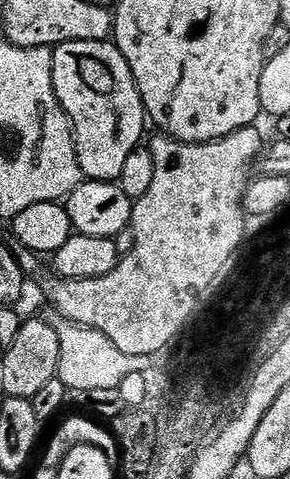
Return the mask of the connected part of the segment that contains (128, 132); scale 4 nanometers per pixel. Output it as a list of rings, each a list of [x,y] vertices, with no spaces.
[[[110,40],[64,42],[53,49],[53,54],[52,82],[74,130],[76,158],[83,177],[87,181],[117,182],[128,154],[143,143],[142,131],[148,128],[146,108],[132,70]]]

